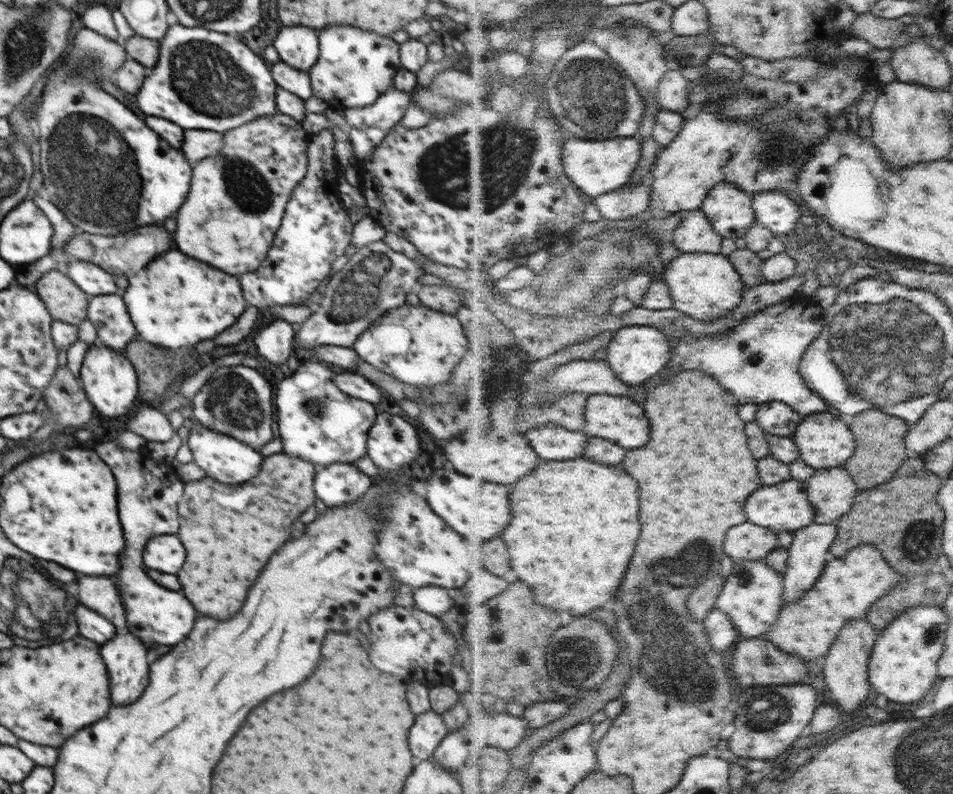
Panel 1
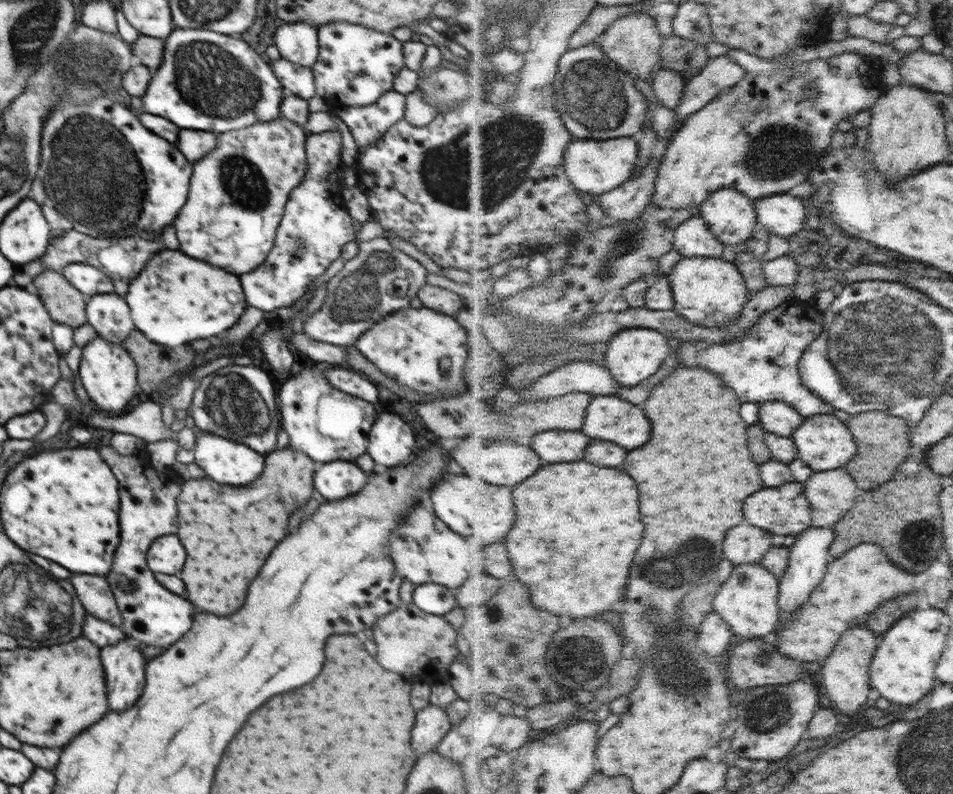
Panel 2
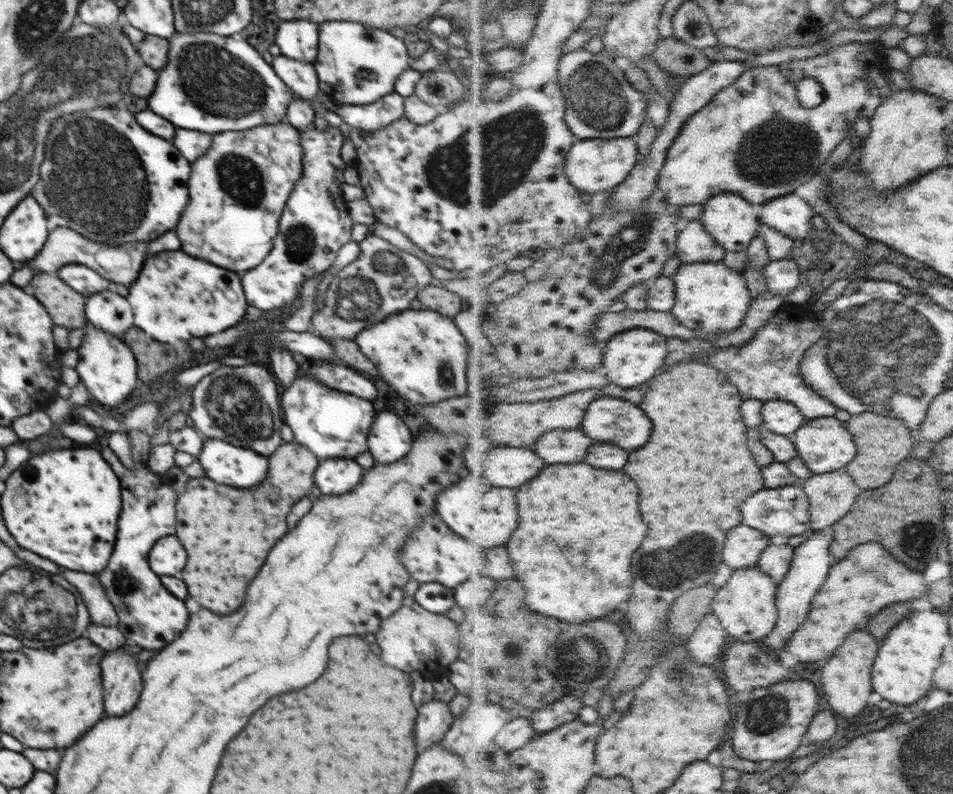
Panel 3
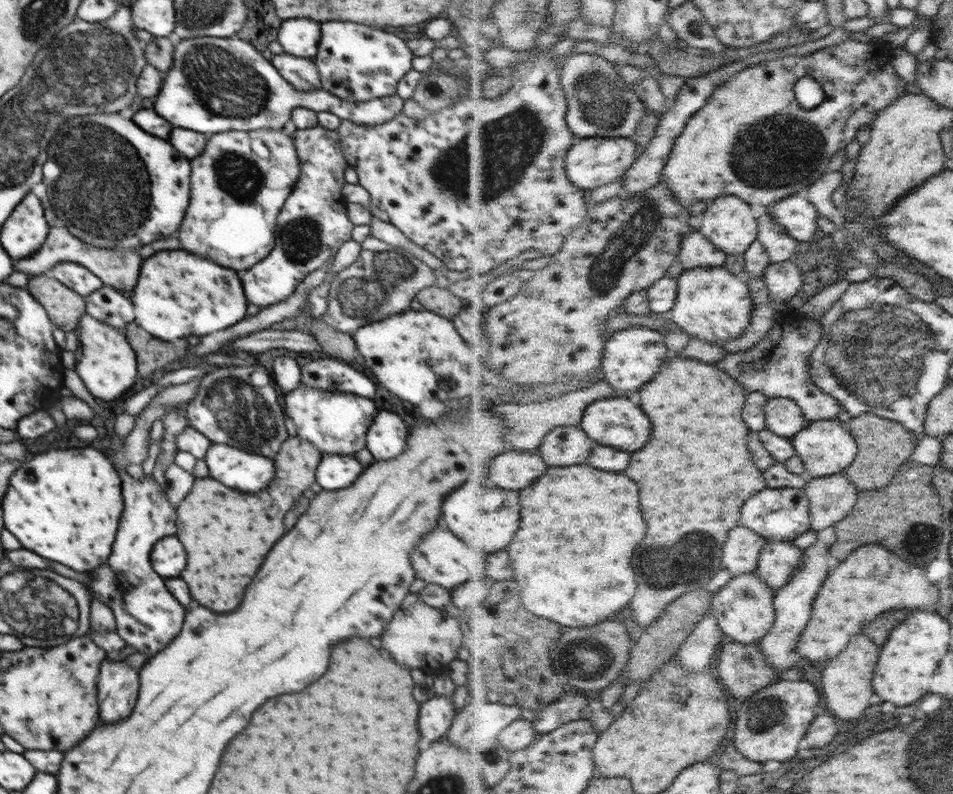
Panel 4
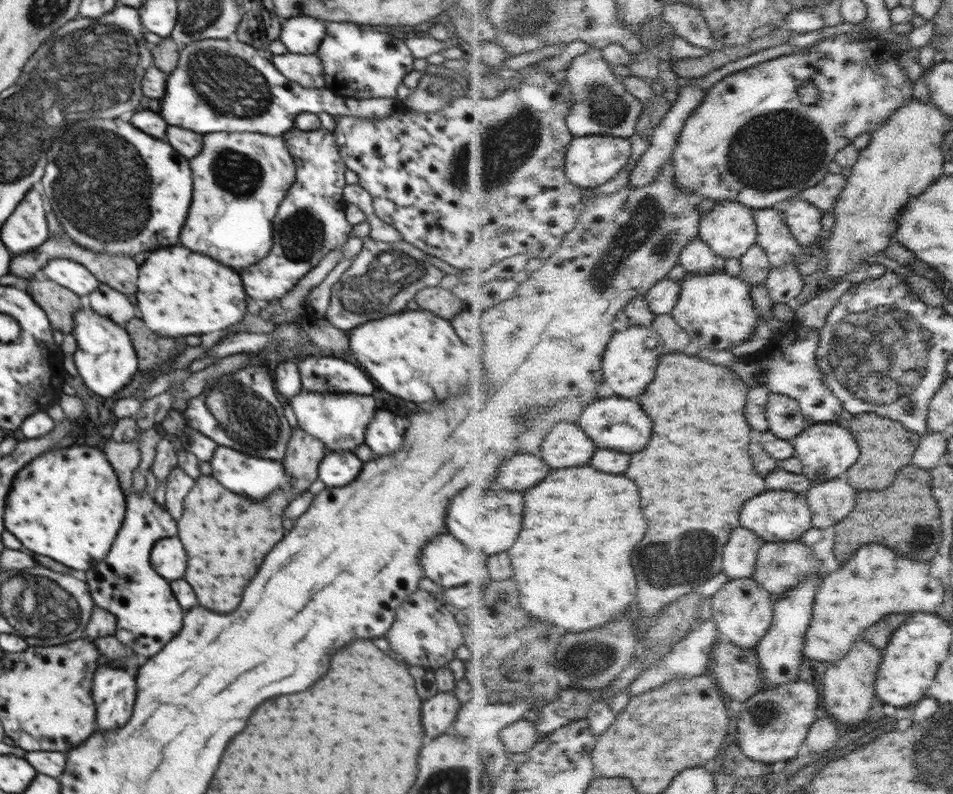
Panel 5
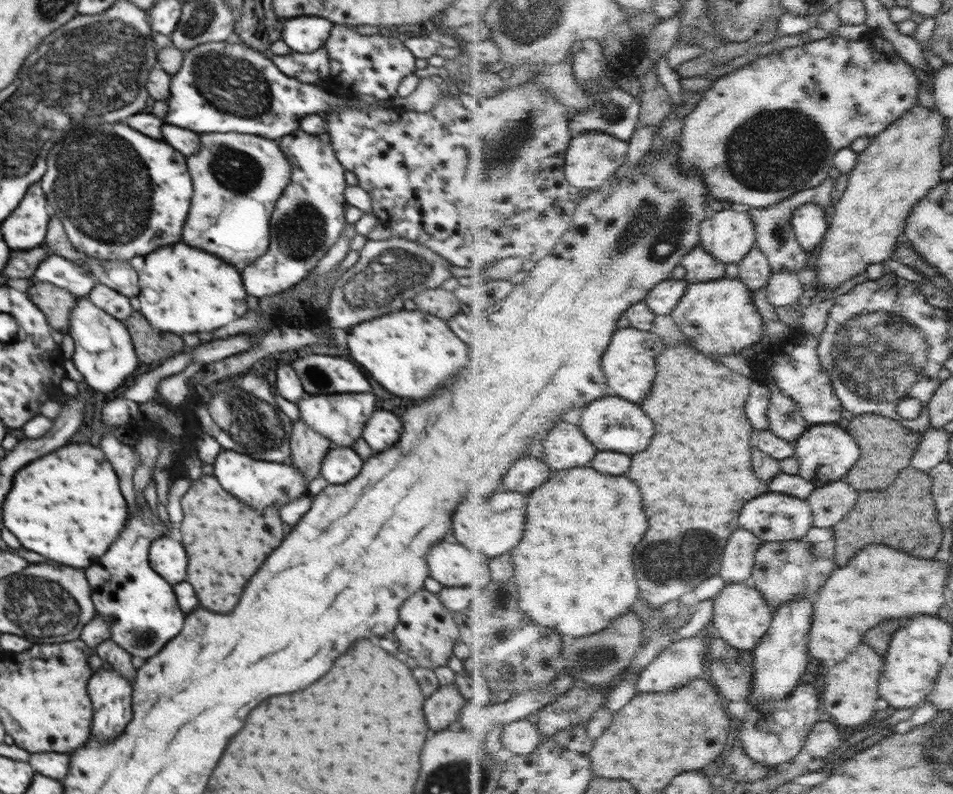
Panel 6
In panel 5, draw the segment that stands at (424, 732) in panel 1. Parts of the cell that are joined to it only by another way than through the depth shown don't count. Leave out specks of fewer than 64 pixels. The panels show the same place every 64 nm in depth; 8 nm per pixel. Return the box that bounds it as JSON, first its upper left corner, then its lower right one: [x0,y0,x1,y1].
[422,692,461,736]

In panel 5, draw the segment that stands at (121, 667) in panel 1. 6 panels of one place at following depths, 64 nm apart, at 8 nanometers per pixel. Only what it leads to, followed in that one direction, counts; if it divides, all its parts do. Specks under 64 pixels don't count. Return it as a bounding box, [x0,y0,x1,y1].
[92,661,136,732]

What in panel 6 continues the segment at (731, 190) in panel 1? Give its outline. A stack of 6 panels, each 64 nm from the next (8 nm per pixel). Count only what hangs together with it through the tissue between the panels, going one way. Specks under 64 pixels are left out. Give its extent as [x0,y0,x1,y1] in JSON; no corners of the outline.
[701,206,758,263]

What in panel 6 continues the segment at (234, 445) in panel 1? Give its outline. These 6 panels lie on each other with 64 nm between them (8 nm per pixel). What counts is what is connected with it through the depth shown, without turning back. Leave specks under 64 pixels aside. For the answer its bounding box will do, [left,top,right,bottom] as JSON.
[213,449,311,510]

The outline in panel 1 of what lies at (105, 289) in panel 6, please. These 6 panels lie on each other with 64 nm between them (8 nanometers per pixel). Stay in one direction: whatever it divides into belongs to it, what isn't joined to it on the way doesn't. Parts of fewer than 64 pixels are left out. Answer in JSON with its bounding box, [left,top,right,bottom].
[87,293,137,354]

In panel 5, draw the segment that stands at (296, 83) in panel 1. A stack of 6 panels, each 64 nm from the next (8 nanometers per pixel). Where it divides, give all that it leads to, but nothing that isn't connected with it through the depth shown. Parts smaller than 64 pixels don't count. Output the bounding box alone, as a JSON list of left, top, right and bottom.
[271,53,326,88]

